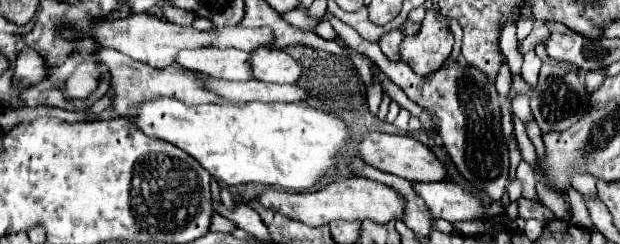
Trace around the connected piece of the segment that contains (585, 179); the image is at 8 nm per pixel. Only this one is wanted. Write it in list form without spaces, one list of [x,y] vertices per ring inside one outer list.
[[[577,173],[573,177],[573,187],[583,195],[583,197],[591,197],[595,199],[597,197],[597,187],[595,187],[595,177],[591,177],[589,173]]]

